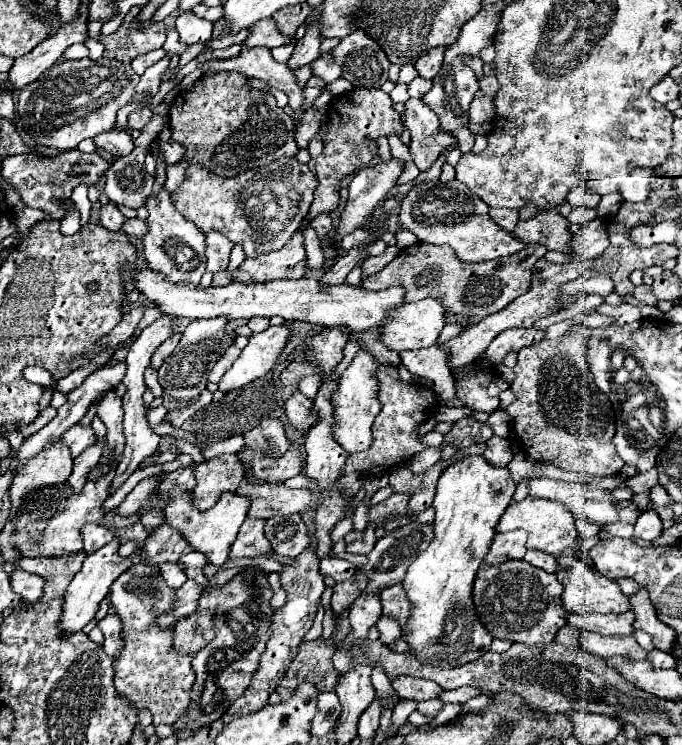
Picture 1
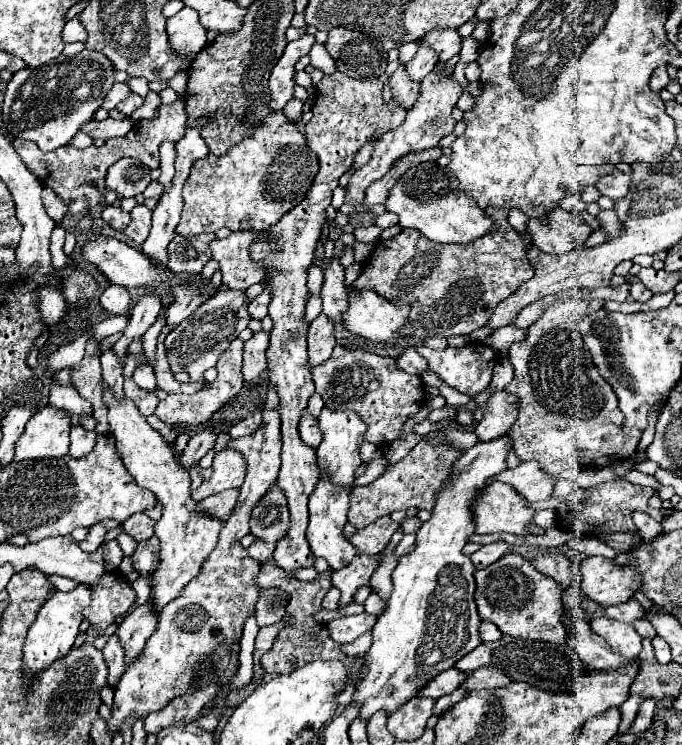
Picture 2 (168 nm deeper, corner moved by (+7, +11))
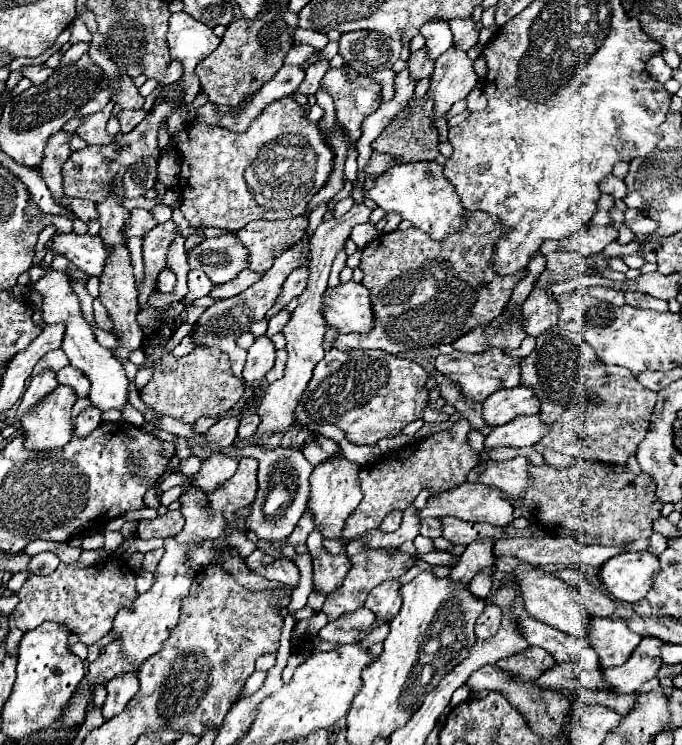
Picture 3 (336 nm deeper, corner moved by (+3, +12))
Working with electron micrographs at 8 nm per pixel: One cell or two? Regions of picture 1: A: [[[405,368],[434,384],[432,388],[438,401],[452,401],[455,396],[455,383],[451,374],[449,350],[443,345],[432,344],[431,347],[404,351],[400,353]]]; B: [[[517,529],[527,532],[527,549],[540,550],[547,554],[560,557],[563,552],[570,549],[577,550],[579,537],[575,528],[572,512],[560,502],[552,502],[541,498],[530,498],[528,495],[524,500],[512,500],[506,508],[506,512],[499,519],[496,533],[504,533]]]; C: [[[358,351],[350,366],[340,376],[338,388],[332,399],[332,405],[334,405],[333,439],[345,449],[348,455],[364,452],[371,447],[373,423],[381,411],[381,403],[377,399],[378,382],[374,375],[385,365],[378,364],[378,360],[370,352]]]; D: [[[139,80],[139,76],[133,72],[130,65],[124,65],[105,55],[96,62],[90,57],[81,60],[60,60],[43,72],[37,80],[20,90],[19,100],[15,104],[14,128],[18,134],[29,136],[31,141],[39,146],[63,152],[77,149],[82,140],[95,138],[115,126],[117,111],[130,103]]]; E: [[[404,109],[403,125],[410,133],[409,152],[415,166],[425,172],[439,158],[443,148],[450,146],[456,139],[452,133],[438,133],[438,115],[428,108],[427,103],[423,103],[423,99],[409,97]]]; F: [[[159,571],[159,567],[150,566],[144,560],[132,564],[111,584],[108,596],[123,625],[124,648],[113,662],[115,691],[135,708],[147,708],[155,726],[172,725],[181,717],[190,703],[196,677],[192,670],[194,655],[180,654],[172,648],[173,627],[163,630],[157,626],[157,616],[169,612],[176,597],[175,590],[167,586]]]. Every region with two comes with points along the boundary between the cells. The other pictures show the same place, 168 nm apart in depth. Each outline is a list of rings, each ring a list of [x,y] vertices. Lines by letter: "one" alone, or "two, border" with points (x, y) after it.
A: one
B: one
C: one
D: one
E: one
F: one

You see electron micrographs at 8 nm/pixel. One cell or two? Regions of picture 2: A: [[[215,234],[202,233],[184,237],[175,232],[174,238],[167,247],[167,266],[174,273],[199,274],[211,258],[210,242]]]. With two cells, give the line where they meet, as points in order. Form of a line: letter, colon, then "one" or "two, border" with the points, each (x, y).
A: one

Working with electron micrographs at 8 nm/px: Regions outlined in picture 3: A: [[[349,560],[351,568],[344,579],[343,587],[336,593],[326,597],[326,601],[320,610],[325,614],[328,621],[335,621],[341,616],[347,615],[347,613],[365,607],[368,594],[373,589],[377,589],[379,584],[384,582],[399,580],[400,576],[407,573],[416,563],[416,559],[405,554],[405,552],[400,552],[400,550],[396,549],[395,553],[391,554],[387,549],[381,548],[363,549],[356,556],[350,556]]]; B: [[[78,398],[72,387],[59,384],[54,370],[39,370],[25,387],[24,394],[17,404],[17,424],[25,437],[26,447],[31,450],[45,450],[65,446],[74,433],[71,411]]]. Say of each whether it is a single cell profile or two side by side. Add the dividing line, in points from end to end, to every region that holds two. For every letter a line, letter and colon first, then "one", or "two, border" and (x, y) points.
A: one
B: two, border (59, 384), (38, 400), (18, 418)

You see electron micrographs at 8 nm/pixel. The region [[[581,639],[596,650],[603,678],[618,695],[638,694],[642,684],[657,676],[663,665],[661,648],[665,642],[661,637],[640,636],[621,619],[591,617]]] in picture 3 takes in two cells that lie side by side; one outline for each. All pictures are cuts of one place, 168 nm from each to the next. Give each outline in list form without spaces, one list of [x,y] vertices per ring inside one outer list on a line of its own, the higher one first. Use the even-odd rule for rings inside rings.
[[[591,617],[581,639],[598,654],[600,668],[622,666],[642,641],[621,619]]]
[[[646,636],[622,666],[602,669],[603,678],[619,694],[638,694],[642,684],[658,675],[663,665],[661,637]]]

